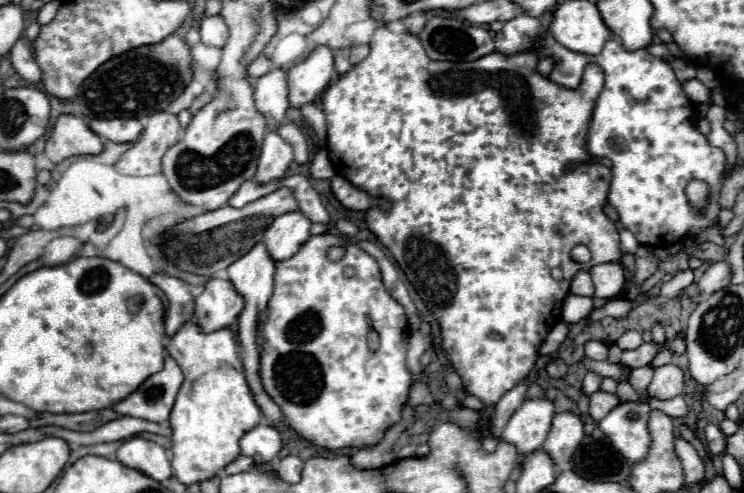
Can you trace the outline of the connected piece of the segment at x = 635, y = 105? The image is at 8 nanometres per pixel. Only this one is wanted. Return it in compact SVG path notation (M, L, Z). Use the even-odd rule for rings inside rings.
M526 13L506 21L502 31L496 33L494 43L496 43L496 51L506 53L506 55L512 55L514 51L524 51L526 47L538 47L542 55L556 57L558 65L550 73L550 79L554 79L554 83L564 85L568 89L576 89L580 85L582 71L588 63L598 63L604 69L606 81L604 81L604 89L602 89L600 97L596 99L586 147L588 147L590 155L608 159L612 163L612 185L610 185L610 193L608 193L608 203L618 211L620 223L636 235L640 245L664 249L676 241L682 241L690 231L712 227L714 219L720 213L718 195L720 195L720 187L722 187L722 169L724 169L726 157L724 157L722 149L708 145L706 137L696 131L696 127L694 127L696 109L690 103L690 99L686 99L682 85L678 83L672 67L666 61L652 57L646 49L628 51L616 39L610 39L600 55L574 53L574 51L562 47L560 43L556 43L548 31L546 31L546 35L542 35L542 21L536 17L530 17ZM692 179L704 181L710 187L708 207L702 217L694 213L694 209L686 197L686 185Z

